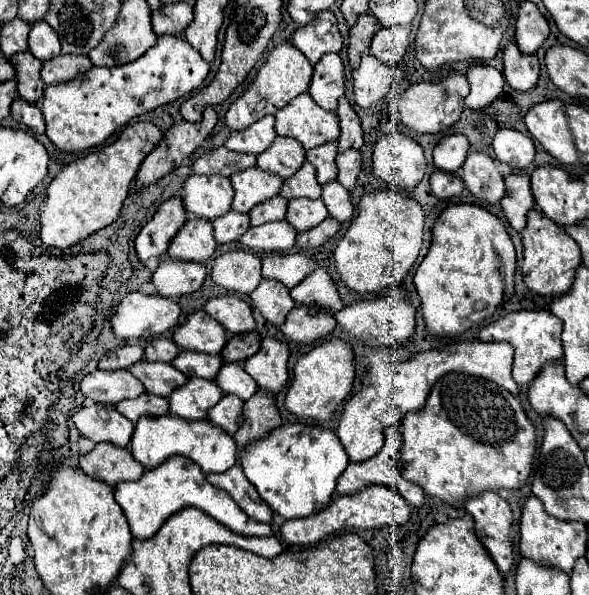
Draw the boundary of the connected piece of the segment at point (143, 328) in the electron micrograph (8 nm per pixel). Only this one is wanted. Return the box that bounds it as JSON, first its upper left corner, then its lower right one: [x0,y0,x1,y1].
[111,293,181,339]

